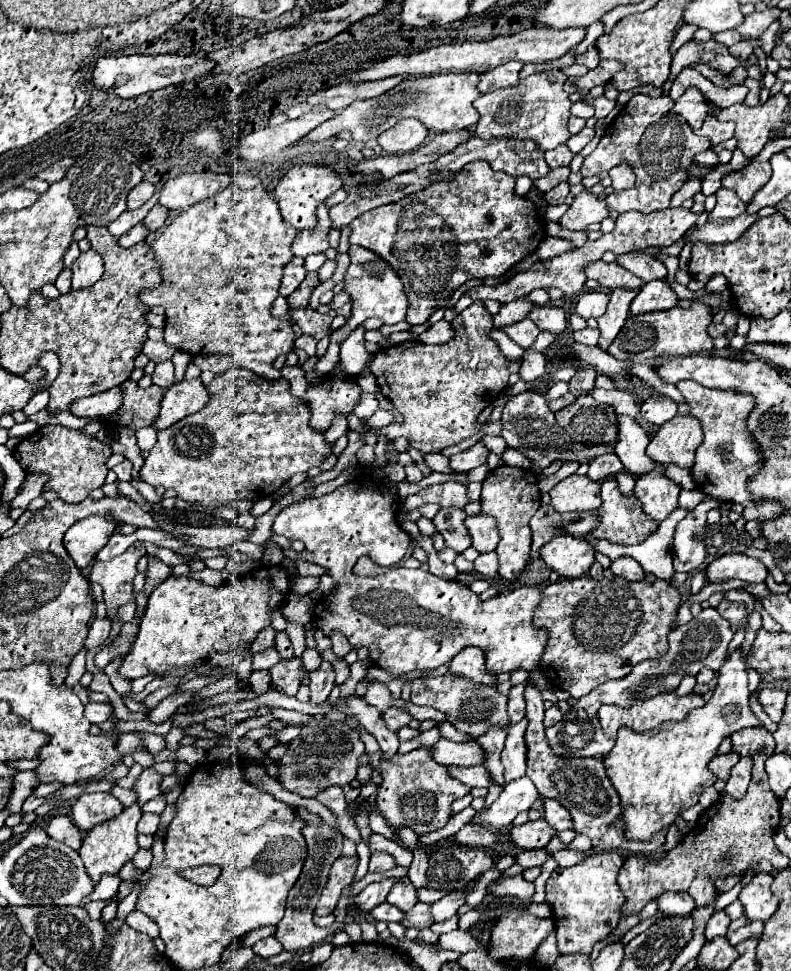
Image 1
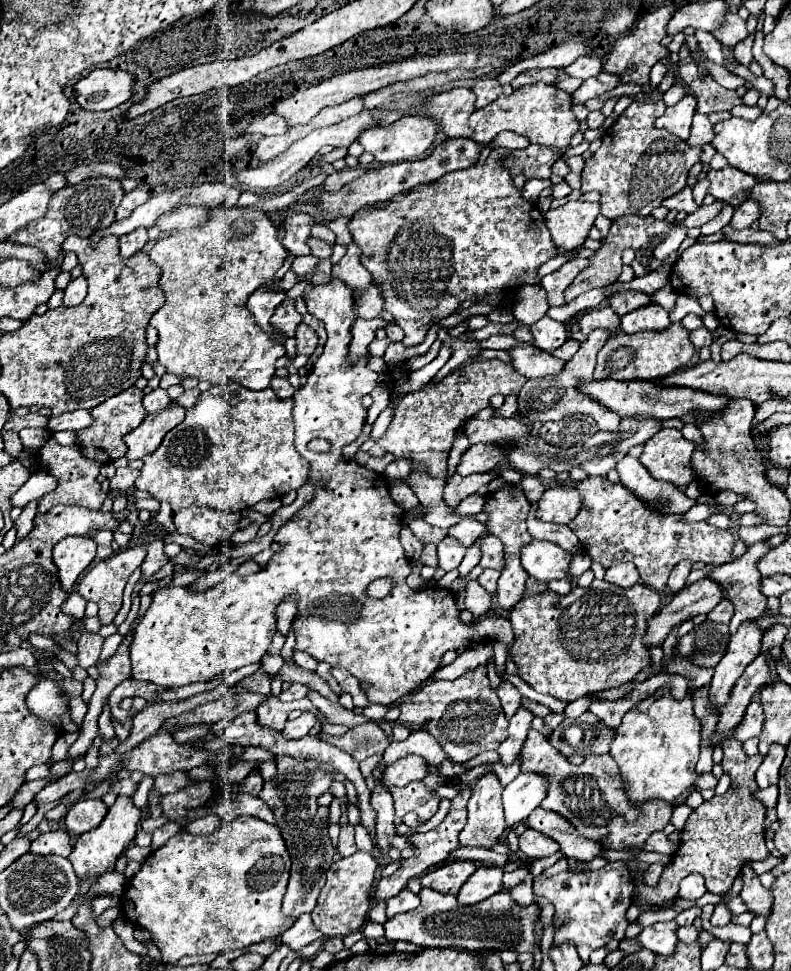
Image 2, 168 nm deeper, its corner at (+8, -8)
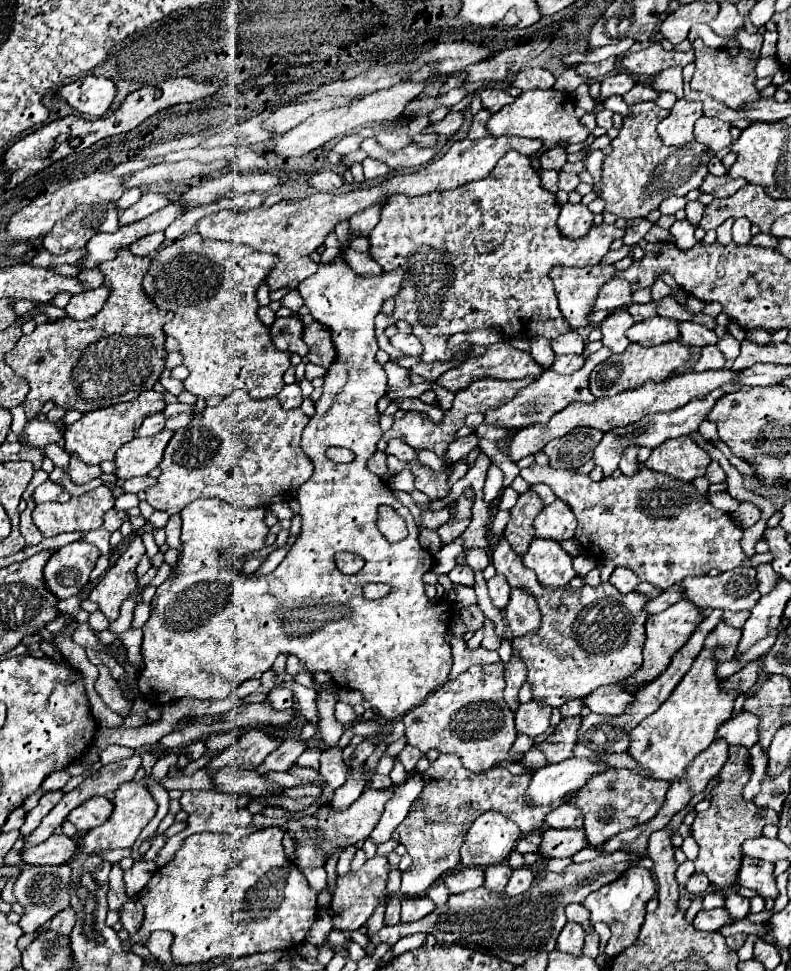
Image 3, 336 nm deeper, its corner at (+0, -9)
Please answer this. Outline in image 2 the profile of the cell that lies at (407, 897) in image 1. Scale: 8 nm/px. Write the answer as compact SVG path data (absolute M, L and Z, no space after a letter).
M404 889L404 891L400 891L396 897L388 899L386 905L388 905L388 911L386 911L388 917L394 917L394 915L398 915L398 913L406 913L406 911L416 909L416 907L420 905L420 897L414 895L410 889Z

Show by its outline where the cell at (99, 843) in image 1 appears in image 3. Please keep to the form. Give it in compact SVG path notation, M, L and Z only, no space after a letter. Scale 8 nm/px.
M128 782L128 784L122 784L118 790L116 790L116 798L112 800L114 804L114 812L112 816L98 828L90 830L86 836L84 836L84 844L82 844L82 852L88 856L88 854L96 854L100 850L116 850L116 848L132 848L132 844L136 842L138 834L146 828L146 824L154 818L156 814L156 802L152 800L152 794L148 792L146 786L138 784L138 782Z

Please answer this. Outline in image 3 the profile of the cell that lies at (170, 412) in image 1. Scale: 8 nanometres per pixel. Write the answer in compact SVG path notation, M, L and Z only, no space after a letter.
M164 428L156 436L148 438L134 438L128 444L124 444L116 452L116 478L134 478L134 476L146 476L150 470L154 470L164 454L164 448L168 440L174 436L172 430Z

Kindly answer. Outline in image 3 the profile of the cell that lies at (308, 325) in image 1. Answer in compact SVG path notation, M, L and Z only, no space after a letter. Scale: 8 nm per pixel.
M314 322L312 326L306 326L304 328L304 342L308 344L308 360L312 364L320 364L320 366L330 366L332 360L334 360L334 346L332 346L332 340L330 340L330 332Z

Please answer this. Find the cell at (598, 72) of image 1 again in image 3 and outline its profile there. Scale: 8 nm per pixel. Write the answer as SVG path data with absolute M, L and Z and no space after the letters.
M618 72L618 74L608 76L608 78L604 78L604 80L600 82L600 96L602 96L604 100L610 98L610 96L614 96L614 94L624 96L634 84L636 84L636 82L634 82L634 78L632 78L630 74Z

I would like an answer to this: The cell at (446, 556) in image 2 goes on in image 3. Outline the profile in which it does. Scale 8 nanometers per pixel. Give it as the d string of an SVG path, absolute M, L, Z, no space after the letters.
M462 564L462 566L456 566L454 570L450 570L448 578L454 582L454 584L464 584L464 586L472 586L474 584L474 572L470 566Z

